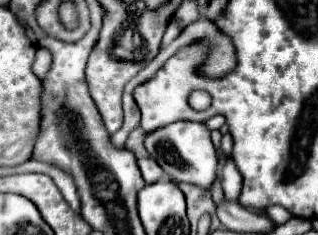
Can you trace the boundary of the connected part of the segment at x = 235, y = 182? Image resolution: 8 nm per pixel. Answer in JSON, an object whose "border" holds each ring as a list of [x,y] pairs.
{"border":[[[227,158],[223,167],[221,168],[221,185],[225,198],[229,201],[237,201],[241,194],[241,174],[231,158]]]}

